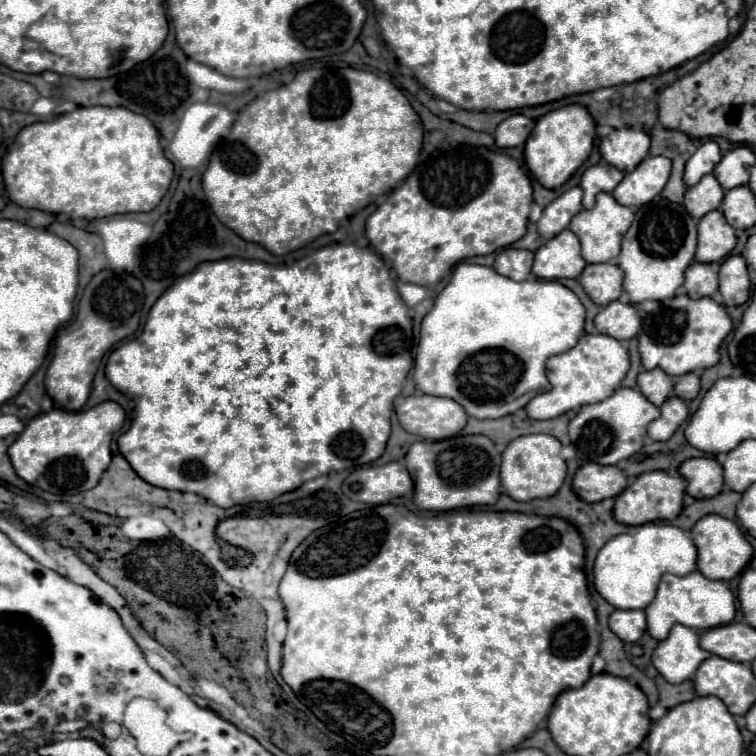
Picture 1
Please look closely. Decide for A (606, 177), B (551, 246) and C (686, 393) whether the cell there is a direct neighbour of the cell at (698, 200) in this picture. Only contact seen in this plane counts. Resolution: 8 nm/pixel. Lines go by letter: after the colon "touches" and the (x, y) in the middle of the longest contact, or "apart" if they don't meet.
A: apart
B: apart
C: apart

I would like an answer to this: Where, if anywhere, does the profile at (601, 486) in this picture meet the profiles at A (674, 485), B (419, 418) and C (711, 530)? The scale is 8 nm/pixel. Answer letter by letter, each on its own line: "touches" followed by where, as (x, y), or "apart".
A: touches (623, 489)
B: apart
C: apart

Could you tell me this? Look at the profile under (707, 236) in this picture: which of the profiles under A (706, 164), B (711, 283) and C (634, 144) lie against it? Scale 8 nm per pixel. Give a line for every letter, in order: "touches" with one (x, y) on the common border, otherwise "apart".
A: apart
B: touches (707, 262)
C: apart

